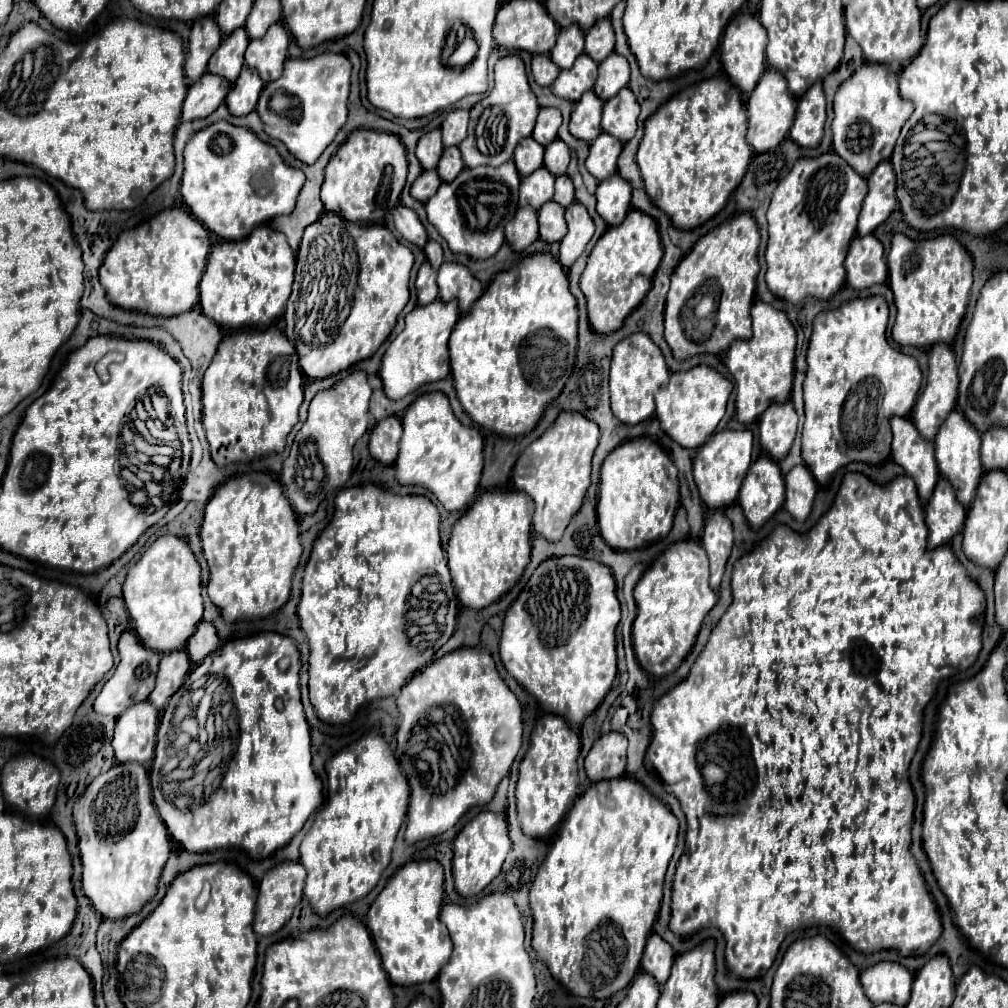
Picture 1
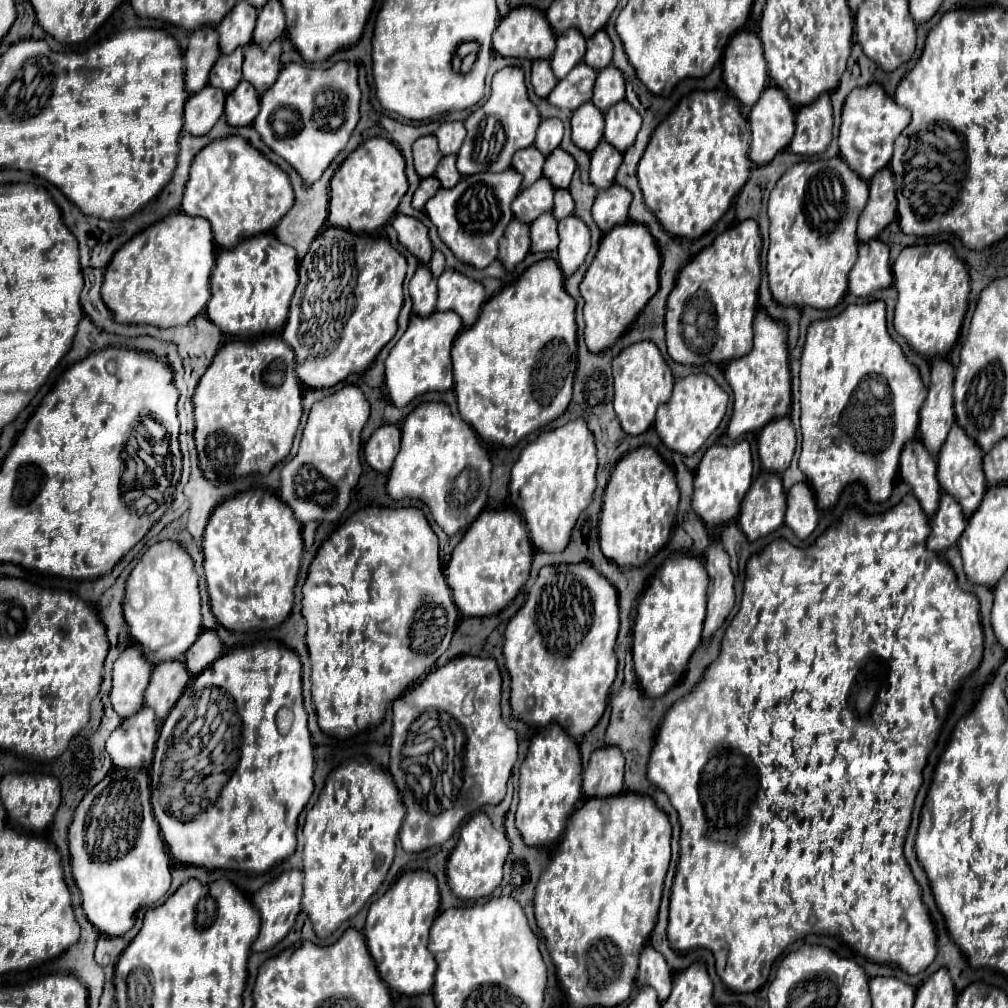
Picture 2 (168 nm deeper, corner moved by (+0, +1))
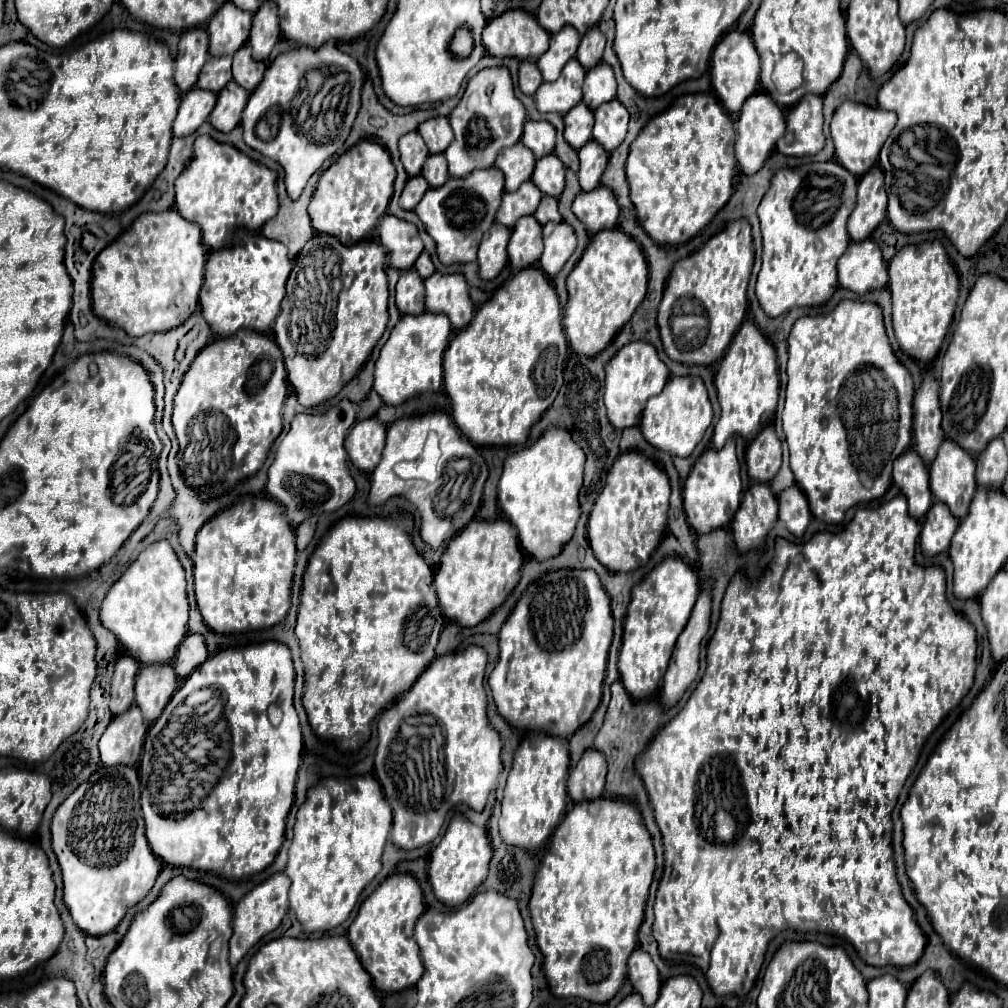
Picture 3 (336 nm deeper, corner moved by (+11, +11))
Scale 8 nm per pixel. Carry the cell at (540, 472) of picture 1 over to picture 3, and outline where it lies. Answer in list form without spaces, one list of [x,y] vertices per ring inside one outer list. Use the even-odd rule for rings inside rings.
[[[562,425],[546,427],[536,443],[504,461],[498,483],[500,509],[518,529],[522,547],[538,561],[554,557],[554,553],[558,553],[558,549],[562,549],[562,545],[574,535],[580,517],[578,493],[582,487],[584,461],[586,457],[582,449]]]

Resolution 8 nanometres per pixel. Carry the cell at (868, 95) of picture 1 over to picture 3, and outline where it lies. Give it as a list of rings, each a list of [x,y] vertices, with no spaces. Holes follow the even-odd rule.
[[[854,101],[842,103],[834,111],[834,117],[830,123],[830,135],[832,135],[834,147],[836,147],[836,153],[834,153],[836,161],[842,167],[846,167],[850,173],[860,177],[862,173],[866,173],[866,169],[870,169],[878,161],[878,153],[894,125],[896,125],[894,111],[886,111],[880,107],[868,107],[868,105],[854,103]]]

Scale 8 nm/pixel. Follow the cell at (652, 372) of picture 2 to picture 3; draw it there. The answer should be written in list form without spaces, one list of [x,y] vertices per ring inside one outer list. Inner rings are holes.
[[[632,341],[624,345],[608,363],[606,363],[606,385],[604,385],[604,403],[608,409],[608,419],[616,429],[626,429],[640,425],[642,409],[646,407],[646,401],[654,395],[658,395],[670,373],[668,367],[658,359],[658,353],[654,345],[646,341]]]

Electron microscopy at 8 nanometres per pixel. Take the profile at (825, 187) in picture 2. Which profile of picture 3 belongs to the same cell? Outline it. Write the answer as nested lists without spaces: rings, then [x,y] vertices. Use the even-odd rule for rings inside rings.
[[[836,161],[780,169],[764,195],[758,217],[764,253],[756,279],[756,297],[768,317],[792,307],[822,305],[838,287],[836,261],[850,243],[846,223],[856,205],[858,179]]]

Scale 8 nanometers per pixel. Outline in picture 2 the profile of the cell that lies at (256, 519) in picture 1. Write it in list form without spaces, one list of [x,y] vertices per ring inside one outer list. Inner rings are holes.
[[[251,489],[221,503],[217,511],[213,511],[203,535],[203,567],[207,575],[211,611],[217,623],[237,633],[279,627],[293,609],[293,589],[301,567],[301,553],[301,523],[297,523],[291,507],[285,505],[273,491]]]

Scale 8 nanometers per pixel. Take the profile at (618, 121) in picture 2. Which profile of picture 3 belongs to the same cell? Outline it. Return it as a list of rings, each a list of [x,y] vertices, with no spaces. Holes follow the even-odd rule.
[[[612,99],[604,105],[600,105],[596,111],[596,125],[594,125],[594,139],[604,145],[608,153],[612,153],[626,137],[628,129],[628,111],[626,107],[618,101]]]

